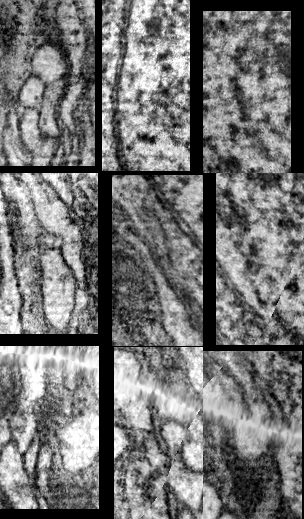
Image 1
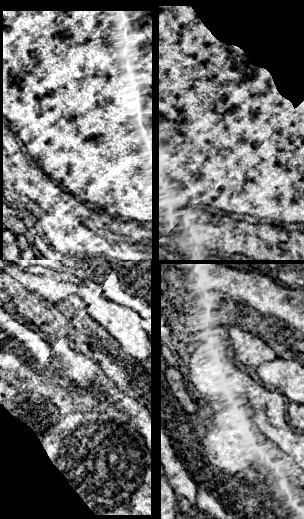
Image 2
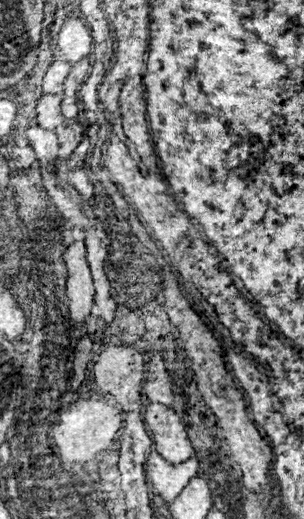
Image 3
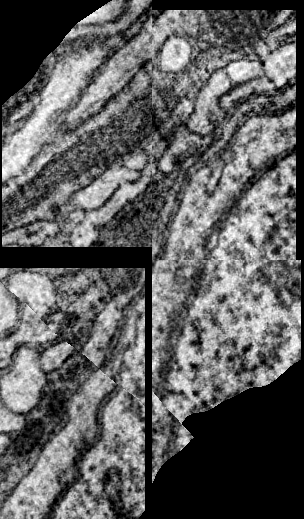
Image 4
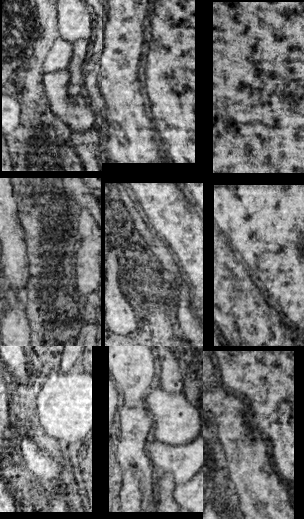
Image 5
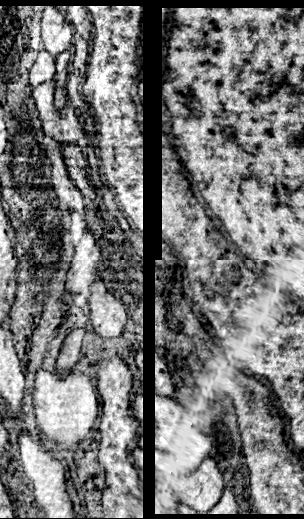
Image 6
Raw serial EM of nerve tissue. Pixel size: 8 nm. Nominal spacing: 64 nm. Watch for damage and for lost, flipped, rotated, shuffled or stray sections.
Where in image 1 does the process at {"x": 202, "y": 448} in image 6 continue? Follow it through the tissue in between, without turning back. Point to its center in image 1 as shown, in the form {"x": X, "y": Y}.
{"x": 189, "y": 487}

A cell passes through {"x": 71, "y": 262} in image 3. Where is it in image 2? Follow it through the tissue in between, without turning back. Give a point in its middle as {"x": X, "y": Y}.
{"x": 125, "y": 324}

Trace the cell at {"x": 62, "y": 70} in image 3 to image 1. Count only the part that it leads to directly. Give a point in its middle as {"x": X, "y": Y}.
{"x": 31, "y": 93}

